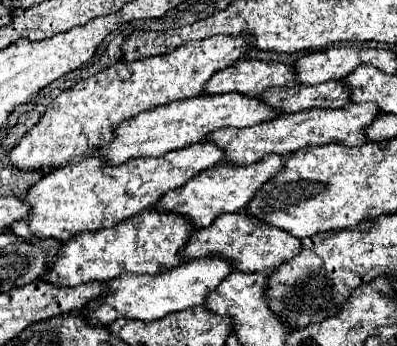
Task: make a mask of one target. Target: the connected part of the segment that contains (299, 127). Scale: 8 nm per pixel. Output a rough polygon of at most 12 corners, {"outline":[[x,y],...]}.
{"outline":[[374,103],[298,111],[252,127],[226,127],[208,141],[230,163],[308,145],[368,141]]}

